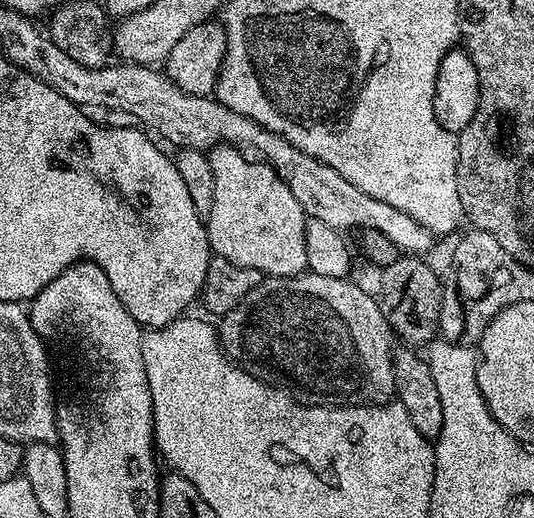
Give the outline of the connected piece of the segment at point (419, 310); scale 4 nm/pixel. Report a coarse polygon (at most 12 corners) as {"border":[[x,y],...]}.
{"border":[[417,255],[382,268],[375,296],[406,346],[439,333],[442,278]]}

